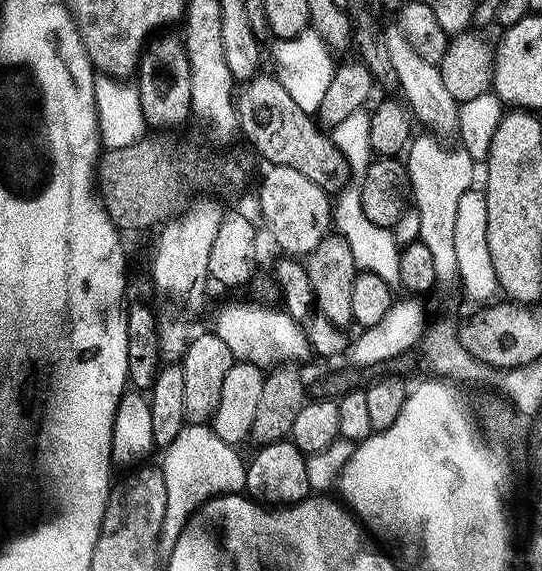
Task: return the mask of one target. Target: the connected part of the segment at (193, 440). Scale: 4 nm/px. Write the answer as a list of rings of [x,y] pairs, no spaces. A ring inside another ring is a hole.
[[[184,424],[177,437],[164,448],[160,462],[165,477],[166,507],[162,533],[159,535],[159,552],[170,555],[177,538],[188,520],[208,500],[217,495],[240,494],[247,483],[246,462],[232,444],[221,441],[208,424]]]

